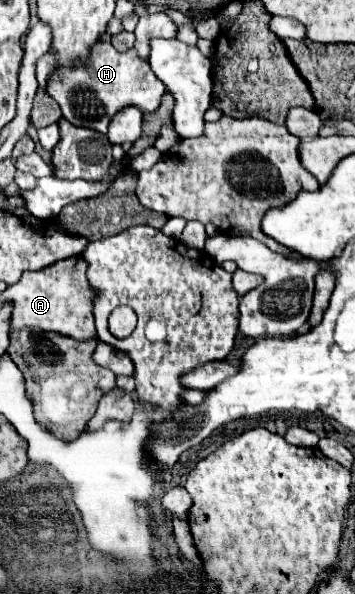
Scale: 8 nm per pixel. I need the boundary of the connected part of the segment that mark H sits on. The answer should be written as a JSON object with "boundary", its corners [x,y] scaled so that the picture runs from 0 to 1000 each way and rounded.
{"boundary":[[[276,69],[254,82],[248,99],[225,99],[203,116],[169,113],[135,133],[130,157],[175,180],[175,197],[214,214],[248,214],[282,224],[304,221],[304,207],[349,180],[394,180],[406,190],[439,187],[462,160],[462,143],[434,130],[417,103],[394,103],[383,82],[332,89],[315,72]]]}

